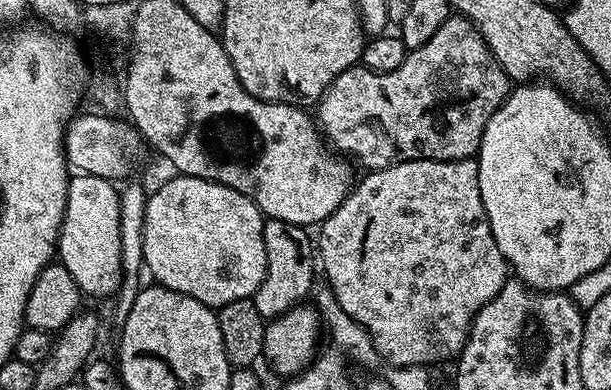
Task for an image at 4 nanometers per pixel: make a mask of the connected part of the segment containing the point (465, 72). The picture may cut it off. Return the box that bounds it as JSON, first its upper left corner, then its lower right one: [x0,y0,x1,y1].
[316,16,512,172]

